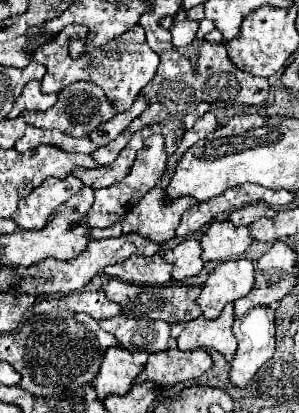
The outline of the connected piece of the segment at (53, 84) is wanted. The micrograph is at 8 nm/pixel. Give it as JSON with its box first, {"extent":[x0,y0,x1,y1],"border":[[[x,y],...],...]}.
{"extent":[33,25,159,113],"border":[[[69,25],[53,41],[35,49],[33,61],[47,67],[47,73],[41,81],[41,85],[43,85],[41,89],[45,93],[59,93],[63,87],[71,85],[75,81],[89,81],[89,83],[99,85],[105,91],[109,103],[113,107],[117,107],[119,113],[127,111],[131,107],[133,99],[137,99],[139,91],[153,79],[153,75],[157,71],[157,65],[159,65],[159,55],[155,51],[151,51],[151,47],[147,45],[143,27],[135,25],[129,31],[125,31],[125,35],[113,39],[113,43],[107,43],[105,49],[89,51],[89,55],[83,55],[81,59],[73,59],[71,53],[69,53],[71,41],[73,39],[85,41],[87,37],[89,37],[89,33],[85,31],[85,27]]]}

